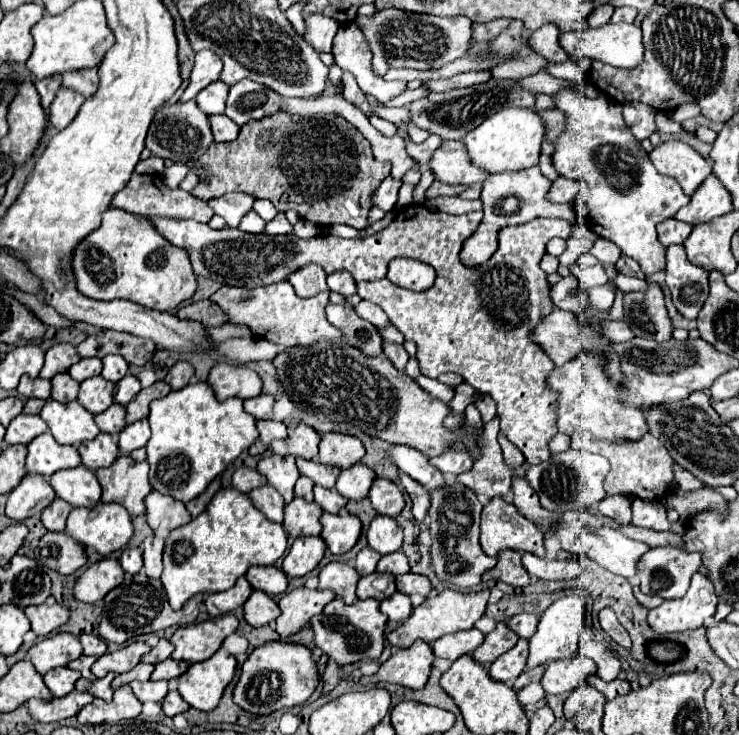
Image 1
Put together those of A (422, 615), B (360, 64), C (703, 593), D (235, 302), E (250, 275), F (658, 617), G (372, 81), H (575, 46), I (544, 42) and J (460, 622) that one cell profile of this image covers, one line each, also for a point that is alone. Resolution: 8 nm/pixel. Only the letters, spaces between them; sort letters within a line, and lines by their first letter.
A J
B G
C F
D
E
H
I

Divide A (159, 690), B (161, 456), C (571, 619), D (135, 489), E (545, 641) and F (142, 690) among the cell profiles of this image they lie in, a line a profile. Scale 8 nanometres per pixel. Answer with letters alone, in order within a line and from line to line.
A F
B
C E
D

